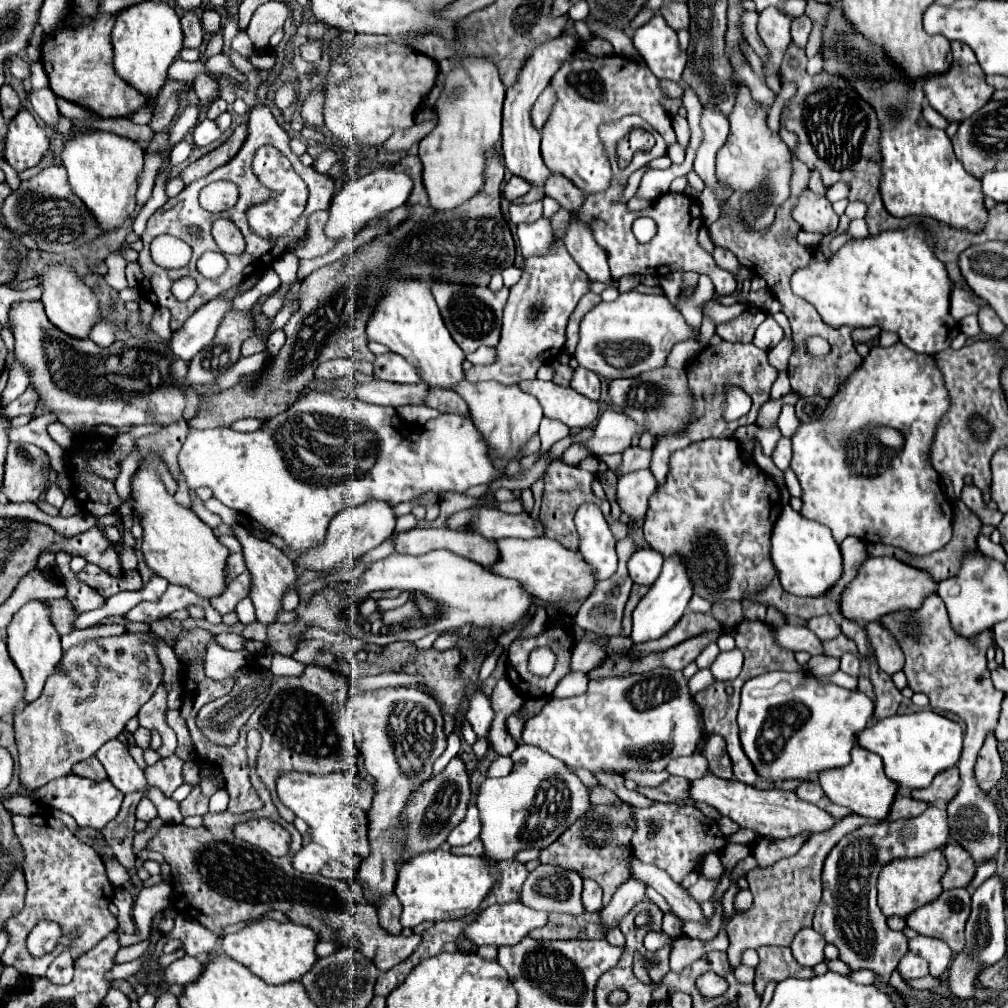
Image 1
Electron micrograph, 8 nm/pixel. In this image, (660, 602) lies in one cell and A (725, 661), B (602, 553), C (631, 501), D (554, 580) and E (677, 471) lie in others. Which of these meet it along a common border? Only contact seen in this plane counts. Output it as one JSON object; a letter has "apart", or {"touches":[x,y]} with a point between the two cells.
{"A":"apart","B":"apart","C":"apart","D":"apart","E":{"touches":[686,568]}}

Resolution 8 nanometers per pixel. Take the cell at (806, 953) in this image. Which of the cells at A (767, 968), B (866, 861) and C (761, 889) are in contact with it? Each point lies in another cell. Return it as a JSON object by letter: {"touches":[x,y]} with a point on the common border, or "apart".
{"A":{"touches":[796,961]},"B":{"touches":[820,934]},"C":{"touches":[797,932]}}

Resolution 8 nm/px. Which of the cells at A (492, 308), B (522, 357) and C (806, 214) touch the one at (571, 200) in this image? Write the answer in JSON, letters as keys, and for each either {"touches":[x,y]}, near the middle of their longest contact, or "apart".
{"A":"apart","B":{"touches":[566,210]},"C":"apart"}

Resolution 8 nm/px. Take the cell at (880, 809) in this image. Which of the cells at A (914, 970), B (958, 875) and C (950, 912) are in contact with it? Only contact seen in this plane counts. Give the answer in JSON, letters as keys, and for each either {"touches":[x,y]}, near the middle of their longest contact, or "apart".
{"A":"apart","B":"apart","C":"apart"}

